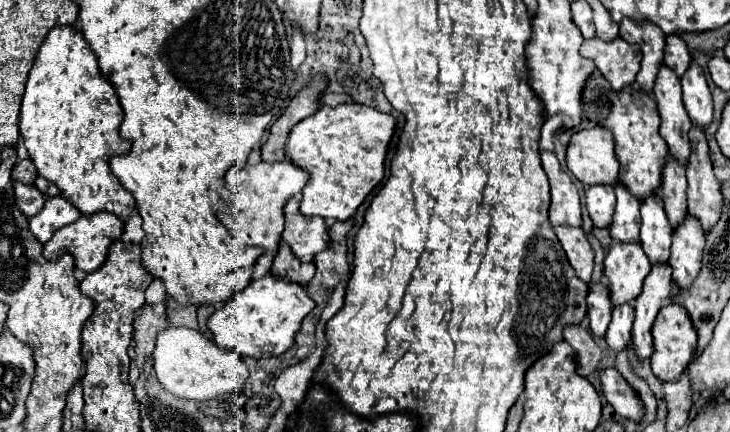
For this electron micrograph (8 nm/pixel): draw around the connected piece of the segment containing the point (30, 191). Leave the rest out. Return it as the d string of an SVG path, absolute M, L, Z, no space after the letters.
M15 182L15 200L17 200L17 206L19 210L31 218L35 214L41 212L43 204L45 204L45 194L37 190L37 186L27 186L23 182Z

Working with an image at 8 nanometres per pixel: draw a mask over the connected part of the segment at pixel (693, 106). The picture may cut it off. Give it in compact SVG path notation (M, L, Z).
M691 62L691 68L681 78L681 84L683 84L683 102L691 118L691 124L705 130L713 120L713 100L705 74L697 66L697 62Z

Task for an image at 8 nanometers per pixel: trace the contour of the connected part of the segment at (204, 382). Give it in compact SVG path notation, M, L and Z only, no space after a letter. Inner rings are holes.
M165 328L157 334L153 350L153 368L157 380L167 392L187 400L217 398L221 394L243 388L249 378L247 366L235 352L219 348L213 340L191 328Z

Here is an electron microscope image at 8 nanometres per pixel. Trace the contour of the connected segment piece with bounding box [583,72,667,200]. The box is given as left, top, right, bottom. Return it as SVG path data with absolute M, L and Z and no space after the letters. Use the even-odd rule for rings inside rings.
M595 72L583 90L583 110L585 118L593 124L605 126L615 136L615 154L621 164L619 182L629 188L637 200L645 196L653 196L661 186L661 164L665 164L667 144L659 136L659 112L655 100L645 92L633 92L631 86L623 88L619 94L609 88L609 82L603 80L599 72Z

